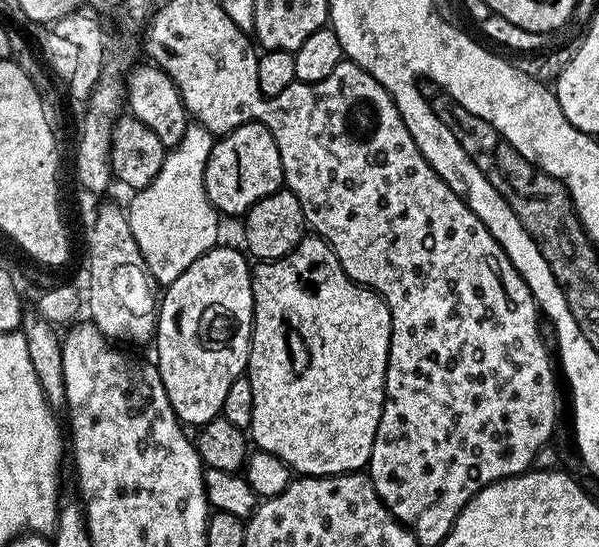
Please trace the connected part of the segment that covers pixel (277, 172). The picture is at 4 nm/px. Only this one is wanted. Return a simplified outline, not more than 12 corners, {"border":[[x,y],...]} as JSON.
{"border":[[261,122],[220,135],[205,191],[244,216],[282,189],[275,136]]}

